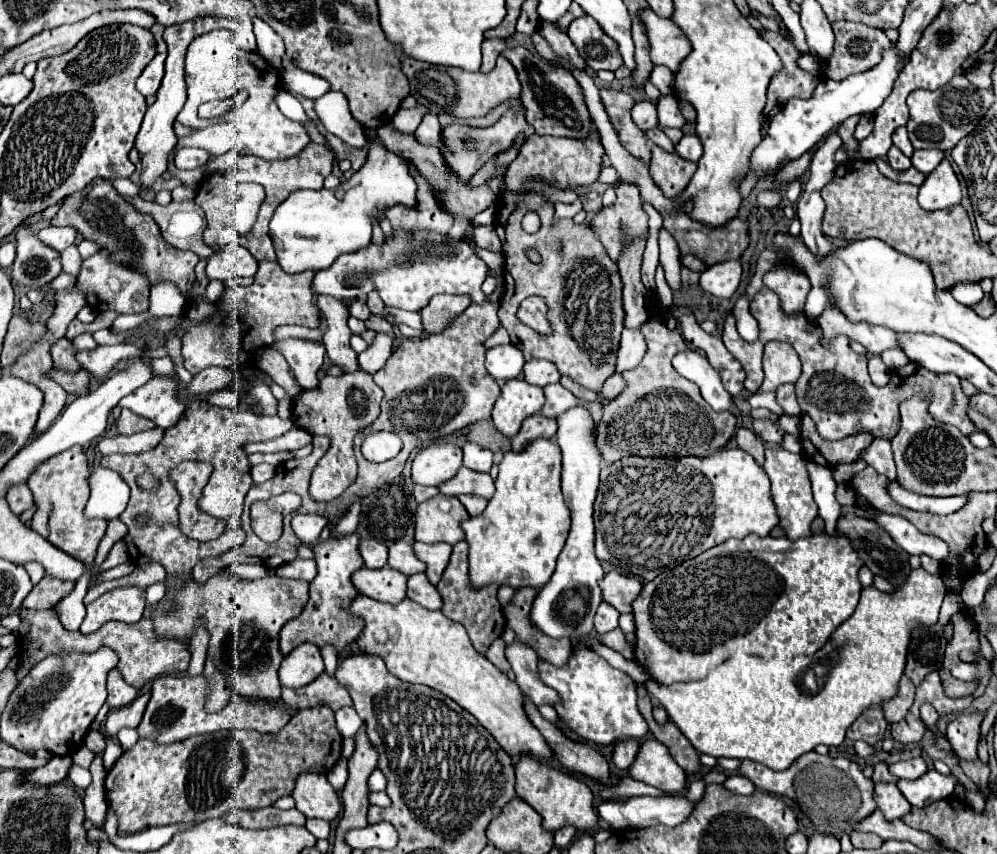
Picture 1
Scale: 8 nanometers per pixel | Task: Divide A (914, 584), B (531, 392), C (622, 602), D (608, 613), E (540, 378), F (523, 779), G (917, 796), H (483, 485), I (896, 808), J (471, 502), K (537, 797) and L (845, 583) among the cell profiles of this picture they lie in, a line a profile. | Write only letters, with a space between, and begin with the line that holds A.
A
B
C
D
E
F K
G
H
I
J
L

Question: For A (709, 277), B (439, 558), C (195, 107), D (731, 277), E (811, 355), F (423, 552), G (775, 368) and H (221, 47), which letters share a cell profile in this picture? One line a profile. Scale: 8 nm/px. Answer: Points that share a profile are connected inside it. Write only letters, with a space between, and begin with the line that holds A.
A D
B F
C H
E
G

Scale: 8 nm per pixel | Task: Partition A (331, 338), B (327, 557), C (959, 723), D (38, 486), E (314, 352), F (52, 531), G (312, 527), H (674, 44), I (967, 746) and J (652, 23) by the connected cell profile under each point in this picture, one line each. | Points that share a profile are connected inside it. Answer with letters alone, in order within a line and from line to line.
A
B
C I
D F
E
G
H J

